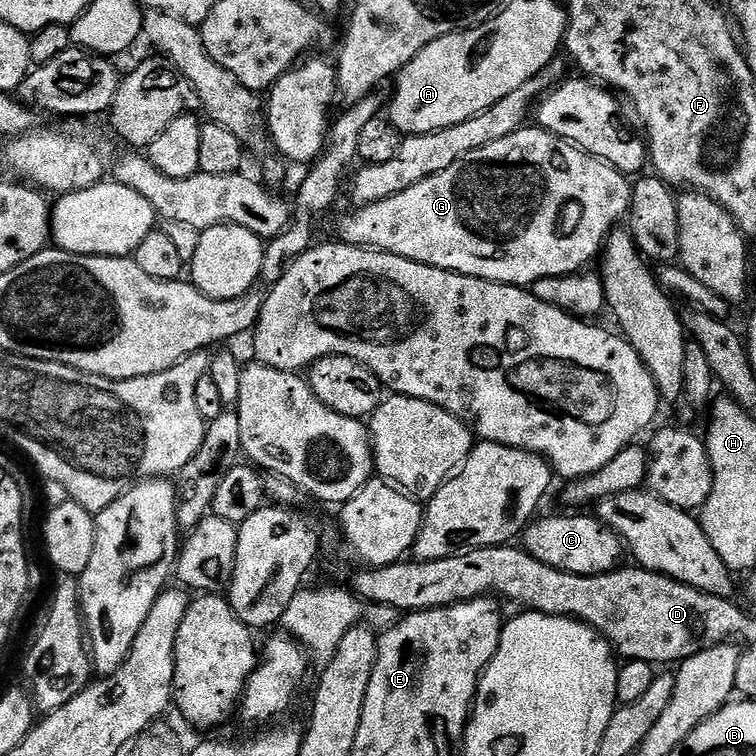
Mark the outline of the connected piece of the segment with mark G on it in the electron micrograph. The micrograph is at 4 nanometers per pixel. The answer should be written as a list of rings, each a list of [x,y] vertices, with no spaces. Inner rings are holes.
[[[525,126],[506,138],[498,138],[498,142],[490,142],[490,146],[482,146],[454,162],[446,170],[442,170],[433,176],[422,178],[414,186],[402,190],[402,194],[394,194],[385,200],[379,200],[373,204],[366,204],[355,209],[356,213],[348,212],[336,220],[336,232],[339,243],[359,244],[362,248],[371,248],[377,252],[389,252],[395,256],[401,256],[407,260],[413,260],[419,264],[429,264],[435,268],[441,268],[447,272],[457,272],[463,276],[473,276],[479,280],[489,280],[495,284],[515,284],[517,286],[531,286],[537,284],[542,278],[554,278],[555,276],[571,276],[579,273],[592,259],[601,255],[602,249],[611,232],[621,223],[620,220],[629,215],[632,207],[632,184],[625,173],[620,172],[614,166],[610,166],[604,160],[599,160],[589,152],[582,151],[575,144],[558,138],[553,132],[547,132],[539,126]],[[568,202],[580,202],[582,204],[582,224],[580,230],[569,236],[564,236],[557,231],[559,214]]]

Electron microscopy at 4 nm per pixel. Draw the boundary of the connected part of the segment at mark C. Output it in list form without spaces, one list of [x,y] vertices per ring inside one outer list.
[[[595,515],[548,516],[545,520],[539,520],[529,523],[522,533],[523,547],[538,562],[554,566],[554,570],[583,576],[606,574],[621,567],[623,560],[620,559],[626,556],[624,541]]]

